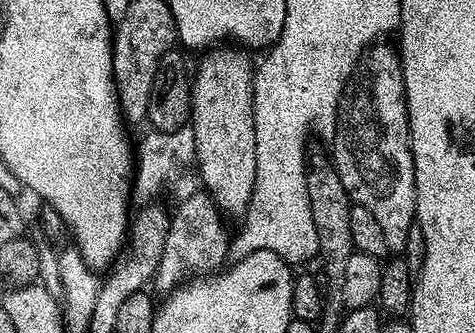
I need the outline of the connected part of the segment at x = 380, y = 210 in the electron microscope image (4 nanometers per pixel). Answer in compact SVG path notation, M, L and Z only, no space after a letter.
M376 44L364 53L351 72L339 98L335 119L335 158L333 165L341 178L345 192L356 206L369 208L377 216L377 224L385 228L385 244L392 255L402 255L409 228L415 220L415 161L411 151L411 129L407 119L407 100L403 83L403 59L394 45Z

